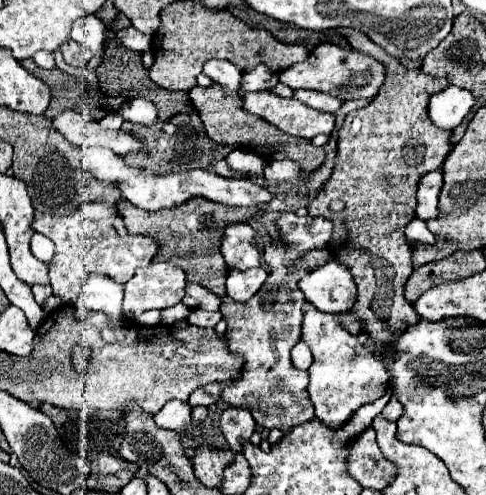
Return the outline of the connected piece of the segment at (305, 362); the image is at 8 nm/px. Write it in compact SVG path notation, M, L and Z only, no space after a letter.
M302 341L292 349L292 363L294 363L294 367L304 369L304 371L312 365L312 353L308 351L308 347Z

